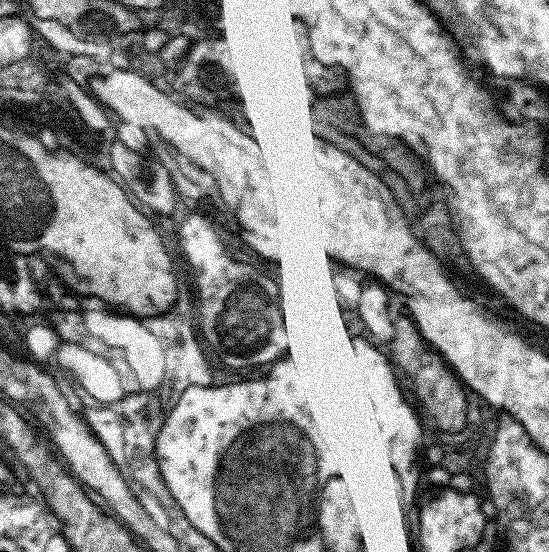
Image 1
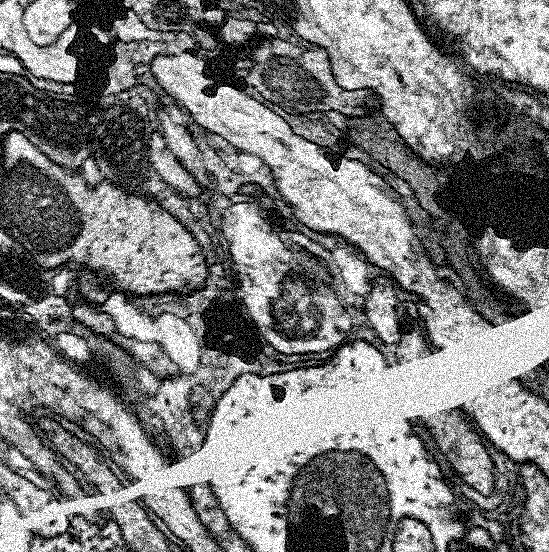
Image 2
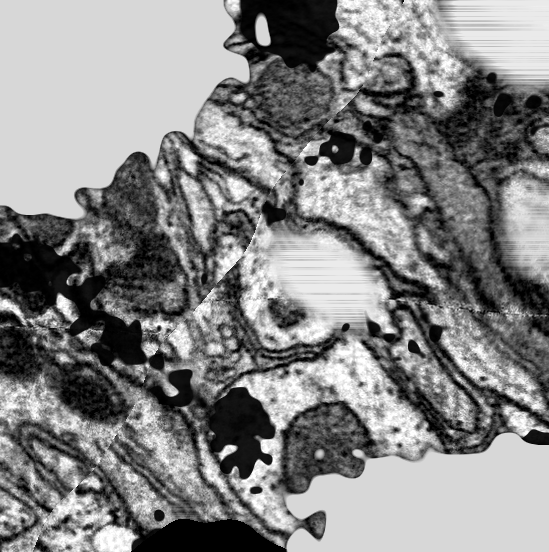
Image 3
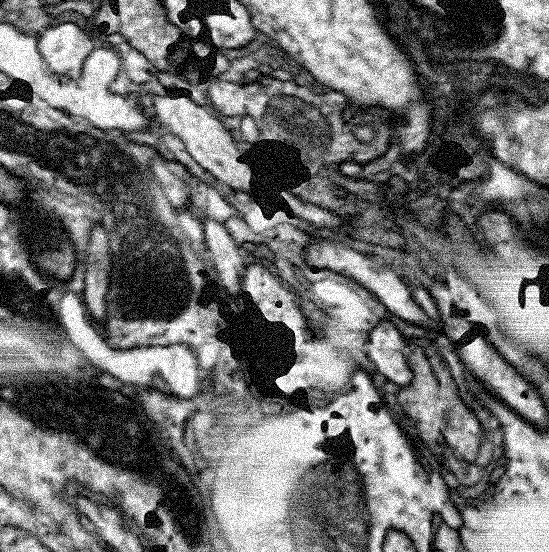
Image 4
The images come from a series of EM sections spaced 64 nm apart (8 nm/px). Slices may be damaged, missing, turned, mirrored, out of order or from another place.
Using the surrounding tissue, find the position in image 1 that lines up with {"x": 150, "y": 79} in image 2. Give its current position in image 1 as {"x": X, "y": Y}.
{"x": 78, "y": 87}

